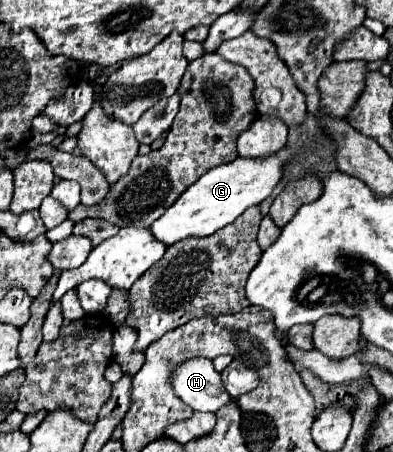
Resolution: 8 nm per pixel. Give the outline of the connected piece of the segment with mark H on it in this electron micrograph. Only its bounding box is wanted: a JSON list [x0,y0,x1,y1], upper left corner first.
[172,358,232,412]

